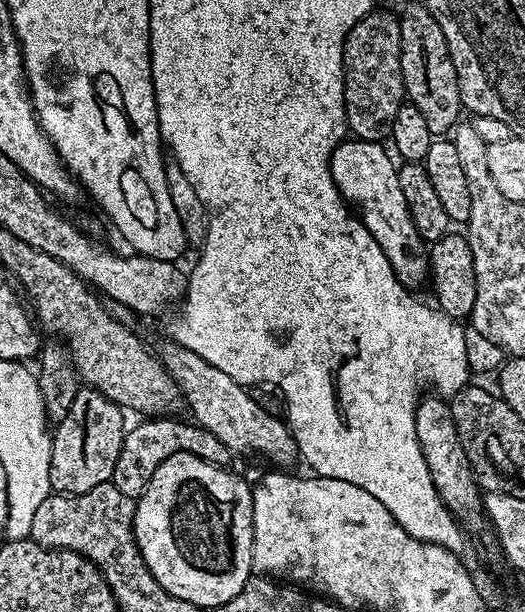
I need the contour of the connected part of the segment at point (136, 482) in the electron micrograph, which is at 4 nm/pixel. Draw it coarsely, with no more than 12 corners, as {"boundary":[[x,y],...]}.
{"boundary":[[149,417],[126,430],[111,480],[140,499],[175,453],[216,467],[233,451],[196,421]]}

